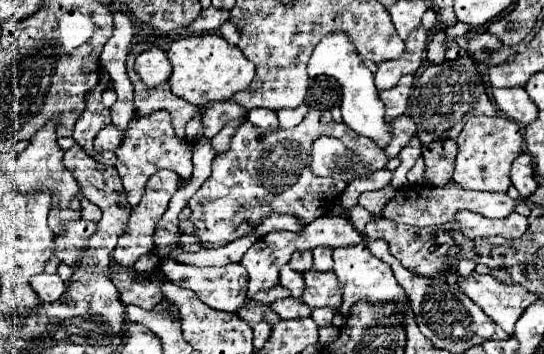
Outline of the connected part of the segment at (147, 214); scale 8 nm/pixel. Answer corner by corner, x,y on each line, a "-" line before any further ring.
157,171
149,181
147,181
147,191
141,199
139,205
133,207
131,211
131,225
127,227
127,233
123,233
123,237
119,237
117,241
117,249
113,251
113,259
117,265
125,267
125,269
131,269
135,265
135,261
141,257
141,255
147,255
147,253
157,253
157,245
153,243
153,231
157,227
157,223
161,221
163,213
167,211
167,205
171,201
171,197
175,195
179,187
179,175
175,171

